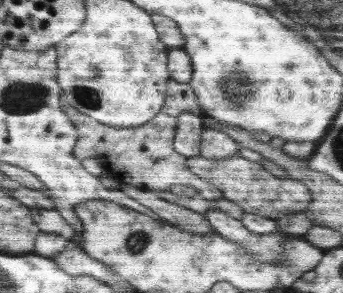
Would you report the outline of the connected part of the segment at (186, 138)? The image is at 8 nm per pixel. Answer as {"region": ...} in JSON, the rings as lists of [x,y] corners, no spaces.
{"region":[[[181,113],[176,117],[178,124],[174,138],[174,150],[185,158],[200,156],[202,133],[205,131],[201,125],[199,115]]]}

